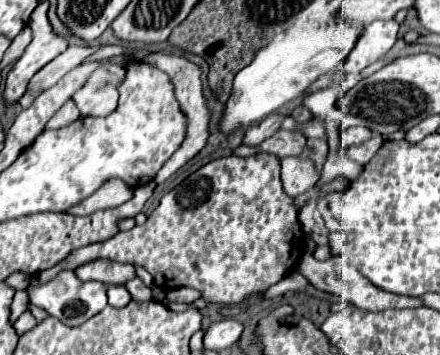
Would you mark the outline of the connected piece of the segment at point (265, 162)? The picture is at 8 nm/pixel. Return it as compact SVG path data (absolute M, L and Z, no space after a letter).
M258 153L252 157L228 155L206 163L196 173L186 177L178 187L160 199L160 205L152 211L144 225L136 225L126 233L118 233L108 241L92 243L70 251L70 255L54 265L50 271L42 271L30 279L30 285L48 283L58 271L74 271L76 267L96 261L110 259L144 267L160 289L192 287L204 295L208 303L242 303L246 295L266 291L288 275L304 253L304 231L298 221L298 207L294 197L284 195L280 181L280 163L276 155Z

